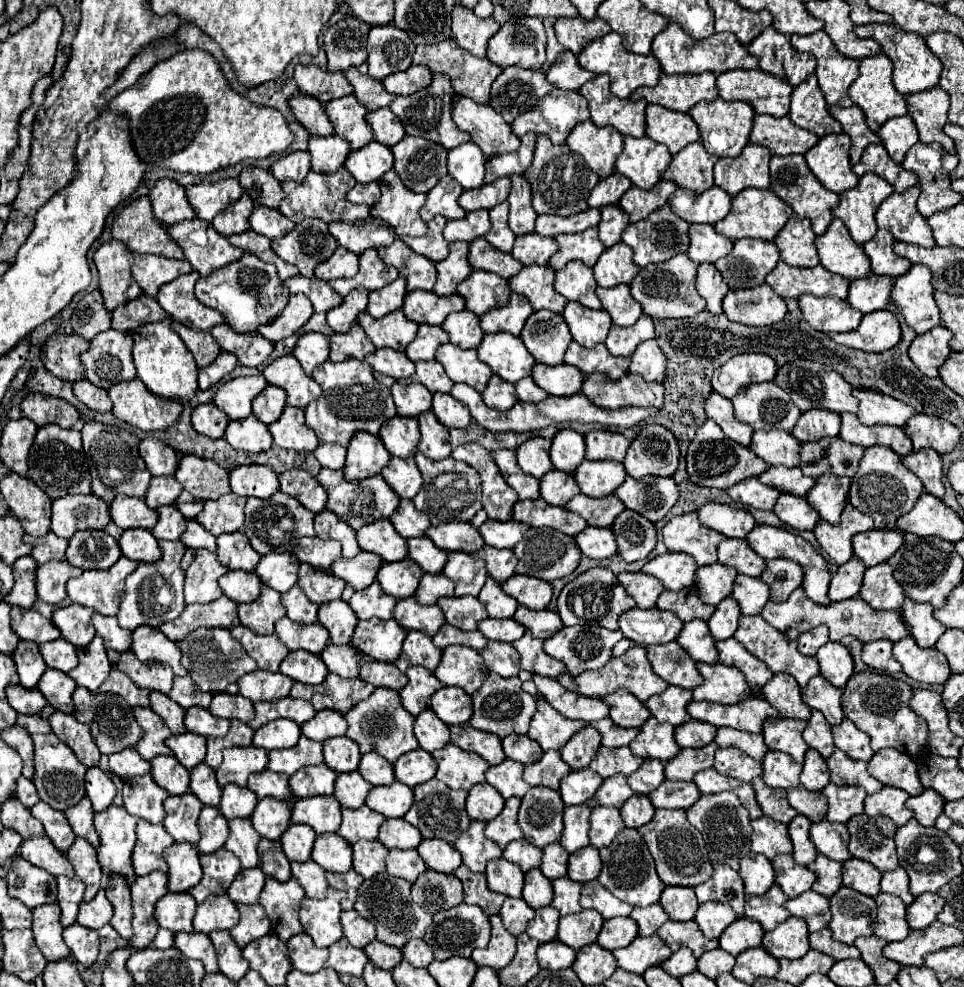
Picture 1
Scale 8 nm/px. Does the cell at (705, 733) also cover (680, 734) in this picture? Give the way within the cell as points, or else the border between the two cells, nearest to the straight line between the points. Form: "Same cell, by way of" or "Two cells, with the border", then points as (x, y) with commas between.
Same cell, by way of (692, 726)

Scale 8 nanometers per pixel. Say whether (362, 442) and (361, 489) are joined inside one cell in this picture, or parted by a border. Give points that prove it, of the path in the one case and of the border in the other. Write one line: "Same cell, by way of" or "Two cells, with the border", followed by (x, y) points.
Two cells, with the border (343, 469), (344, 478), (348, 480), (348, 482), (368, 479), (374, 476), (381, 475)

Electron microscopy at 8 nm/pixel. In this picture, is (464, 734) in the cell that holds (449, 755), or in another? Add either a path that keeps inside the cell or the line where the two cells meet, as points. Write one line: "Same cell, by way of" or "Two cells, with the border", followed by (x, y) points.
Two cells, with the border (450, 743), (455, 744), (458, 748), (462, 748), (462, 750), (475, 752), (478, 756), (484, 758), (489, 766)

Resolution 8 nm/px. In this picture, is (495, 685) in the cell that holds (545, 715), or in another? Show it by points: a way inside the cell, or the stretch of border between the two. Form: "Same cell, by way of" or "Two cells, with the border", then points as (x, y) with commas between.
Two cells, with the border (523, 683), (523, 689), (525, 689), (526, 692), (529, 692), (536, 699), (537, 706), (536, 713), (532, 716), (527, 735)

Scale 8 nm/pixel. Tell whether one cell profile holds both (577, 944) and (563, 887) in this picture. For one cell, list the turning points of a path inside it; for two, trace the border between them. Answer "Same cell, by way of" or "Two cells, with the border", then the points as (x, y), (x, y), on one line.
Two cells, with the border (561, 917), (569, 916), (570, 914), (577, 914), (578, 912), (581, 912), (581, 909)

